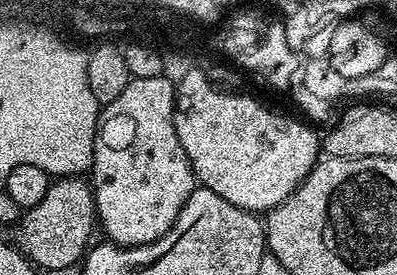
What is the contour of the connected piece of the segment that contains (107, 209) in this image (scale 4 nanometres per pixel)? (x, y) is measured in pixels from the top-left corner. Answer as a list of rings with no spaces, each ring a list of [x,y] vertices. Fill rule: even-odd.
[[[164,75],[158,77],[142,77],[141,79],[129,78],[126,89],[122,89],[122,93],[118,93],[118,97],[114,97],[114,101],[103,104],[102,110],[98,116],[96,125],[96,140],[94,141],[94,149],[92,150],[92,165],[90,168],[90,182],[92,184],[92,195],[96,199],[96,218],[99,226],[104,226],[104,231],[109,240],[115,243],[117,247],[141,247],[147,243],[158,241],[158,237],[162,237],[174,225],[174,221],[178,217],[178,213],[182,213],[182,205],[186,205],[186,201],[190,197],[190,193],[196,190],[198,184],[196,177],[192,173],[192,166],[186,157],[186,153],[182,149],[182,145],[178,141],[178,133],[174,129],[174,121],[172,120],[172,110],[176,108],[176,93],[174,90],[173,80]]]

